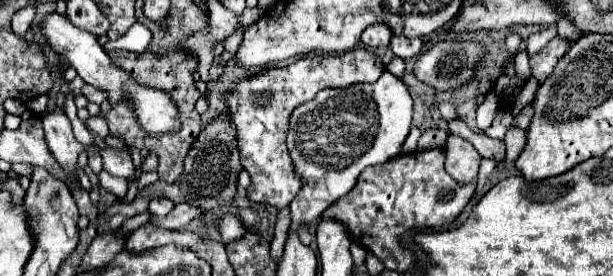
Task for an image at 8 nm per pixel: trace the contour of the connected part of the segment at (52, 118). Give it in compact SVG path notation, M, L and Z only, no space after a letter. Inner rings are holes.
M51 109L43 115L43 129L49 149L53 151L55 159L63 165L67 175L77 175L77 155L85 151L85 147L73 137L71 121L61 109Z

